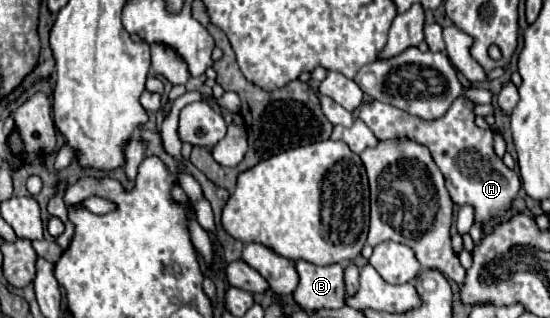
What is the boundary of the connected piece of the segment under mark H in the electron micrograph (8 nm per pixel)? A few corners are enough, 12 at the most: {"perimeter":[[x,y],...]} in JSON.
{"perimeter":[[458,96],[436,120],[378,100],[360,120],[378,140],[430,148],[452,202],[484,226],[510,210],[520,178]]}

